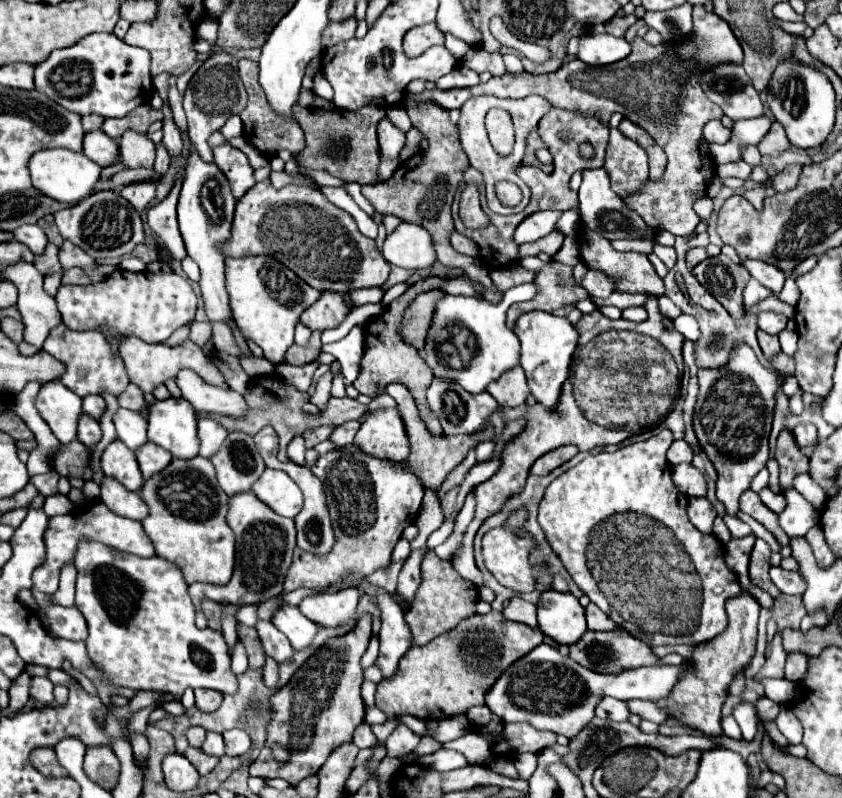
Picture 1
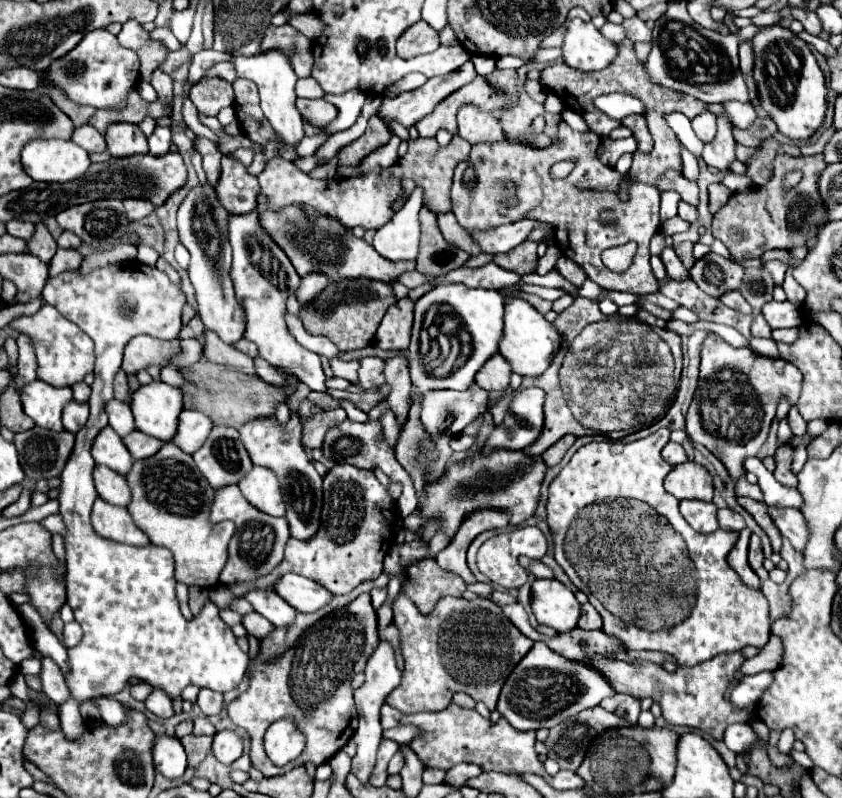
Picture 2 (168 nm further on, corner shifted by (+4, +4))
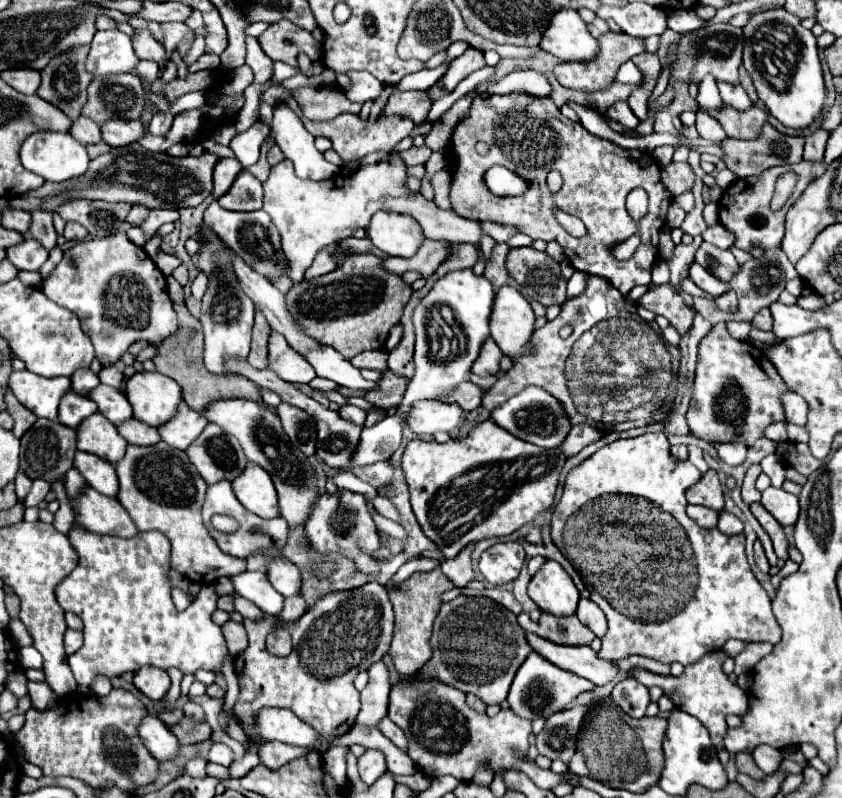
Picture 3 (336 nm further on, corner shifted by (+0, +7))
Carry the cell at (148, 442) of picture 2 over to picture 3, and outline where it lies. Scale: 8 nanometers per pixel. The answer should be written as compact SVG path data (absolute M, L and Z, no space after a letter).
M128 419L118 425L118 433L132 445L156 445L160 441L158 431L138 419Z

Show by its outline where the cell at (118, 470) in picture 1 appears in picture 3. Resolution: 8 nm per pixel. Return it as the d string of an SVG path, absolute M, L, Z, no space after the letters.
M94 413L92 417L86 417L78 429L78 449L94 453L110 463L118 463L124 457L126 451L126 439L120 437L118 429L106 421L100 413Z

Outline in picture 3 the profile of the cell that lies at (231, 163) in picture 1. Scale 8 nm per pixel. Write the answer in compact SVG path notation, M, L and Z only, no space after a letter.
M242 171L230 191L218 199L218 203L228 211L258 211L262 209L262 183L248 171Z

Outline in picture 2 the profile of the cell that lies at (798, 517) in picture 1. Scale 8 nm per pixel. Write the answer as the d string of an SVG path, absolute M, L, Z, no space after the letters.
M750 458L746 460L746 470L754 472L758 476L758 484L764 492L764 502L772 508L794 508L794 510L802 510L802 494L798 492L798 488L788 488L784 484L780 484L774 474L762 464L762 460L758 458Z

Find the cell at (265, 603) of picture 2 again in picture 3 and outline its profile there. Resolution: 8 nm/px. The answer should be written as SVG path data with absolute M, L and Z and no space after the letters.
M244 571L240 575L230 577L234 591L242 597L256 603L266 615L278 615L282 611L284 597L276 593L276 589L270 585L266 573L262 571Z

